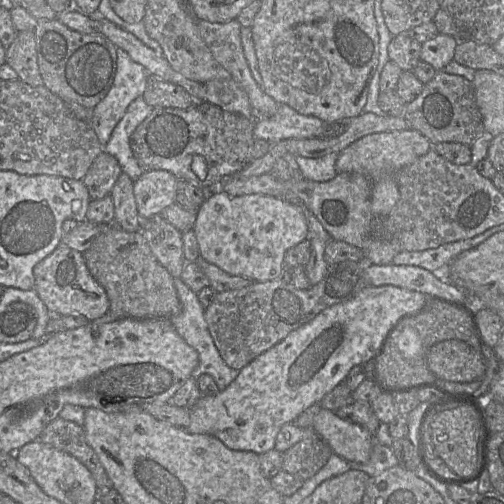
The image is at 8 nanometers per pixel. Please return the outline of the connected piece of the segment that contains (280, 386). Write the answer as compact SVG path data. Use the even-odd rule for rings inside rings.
M383 285L383 286L368 286L362 289L356 296L352 299L332 305L322 312L320 312L315 318L310 322L302 325L301 327L290 332L285 339L274 345L272 348L263 352L261 355L253 359L249 364L244 366L237 377L230 383L230 385L219 391L215 395L205 395L202 396L199 401L189 409L190 423L186 430L189 433L194 434L210 434L221 440L228 448L238 451L252 451L257 454L266 453L275 448L275 441L279 430L284 424L292 423L303 411L311 407L313 404L319 403L321 399L329 393L338 384L344 381L345 377L352 369L352 367L357 365L366 364L368 361L373 360L376 355L380 352L384 341L389 335L390 331L396 326L396 324L405 316L412 314L414 312L420 311L426 306L430 305L431 302L435 300L434 297L428 297L427 295L400 288L397 286Z

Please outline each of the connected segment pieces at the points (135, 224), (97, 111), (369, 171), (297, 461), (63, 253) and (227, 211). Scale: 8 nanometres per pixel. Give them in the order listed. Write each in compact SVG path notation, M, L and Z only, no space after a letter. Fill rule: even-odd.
M122 172L118 180L116 181L110 195L114 203L114 212L115 212L114 223L126 232L139 231L141 229L141 220L148 220L148 219L141 219L139 217L137 204L136 204L135 196L134 196L134 181L126 173Z
M117 47L117 70L113 84L105 98L92 109L90 120L102 146L107 144L130 103L143 96L148 76L141 64Z
M415 129L386 131L366 135L338 153L338 173L359 173L370 179L372 192L370 210L373 216L386 216L399 198L395 174L401 168L427 154L432 148L430 140Z
M312 427L304 429L303 438L283 453L282 470L308 480L327 463L333 451Z
M60 245L33 269L34 290L47 306L52 316L82 314L90 322L109 312L110 301L105 289L91 275L84 255L68 246Z
M222 190L202 203L193 231L200 247L199 259L218 266L230 275L266 282L281 278L286 251L305 240L309 229L303 210L297 205L263 194L230 196Z

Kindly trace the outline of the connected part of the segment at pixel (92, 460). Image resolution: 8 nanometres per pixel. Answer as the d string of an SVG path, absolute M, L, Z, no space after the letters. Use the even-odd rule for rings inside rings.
M58 417L44 428L38 441L72 455L85 465L95 478L99 491L113 488L96 452L86 441L83 426Z

